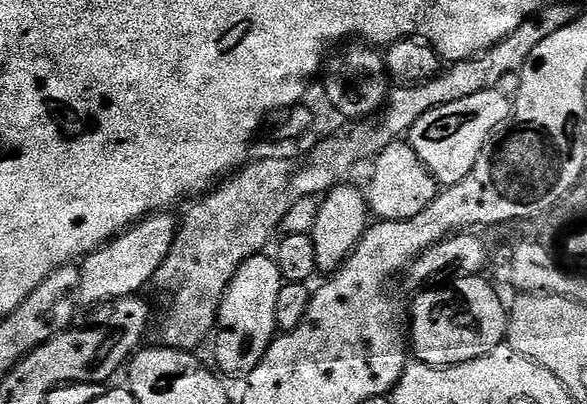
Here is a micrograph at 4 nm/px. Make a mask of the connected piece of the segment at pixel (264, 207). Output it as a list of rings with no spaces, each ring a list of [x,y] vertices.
[[[524,24],[519,27],[513,37],[501,41],[487,53],[472,57],[469,61],[455,61],[441,75],[426,81],[423,85],[407,85],[394,87],[389,90],[388,100],[377,114],[374,126],[370,129],[371,122],[366,119],[350,119],[339,127],[335,133],[330,133],[321,138],[321,141],[312,148],[312,151],[295,155],[296,157],[270,157],[267,161],[254,161],[243,164],[233,175],[225,180],[212,192],[203,196],[186,213],[186,218],[181,218],[178,234],[174,237],[172,247],[168,251],[168,259],[164,259],[162,266],[156,271],[152,282],[153,288],[158,288],[166,296],[166,314],[162,317],[162,341],[167,349],[197,350],[197,345],[209,338],[215,332],[218,323],[218,308],[222,296],[226,294],[228,283],[236,275],[236,271],[248,259],[259,256],[262,249],[270,240],[275,240],[274,232],[283,228],[288,211],[299,208],[309,197],[321,198],[330,192],[336,185],[341,185],[347,180],[346,172],[357,167],[361,161],[369,162],[380,155],[388,143],[405,138],[416,123],[416,119],[430,109],[440,107],[444,103],[456,103],[456,99],[464,99],[468,95],[476,95],[485,89],[495,88],[509,73],[517,74],[522,64],[534,50],[535,38],[530,38],[531,26]]]

